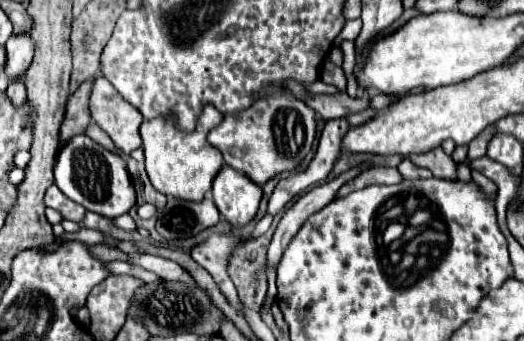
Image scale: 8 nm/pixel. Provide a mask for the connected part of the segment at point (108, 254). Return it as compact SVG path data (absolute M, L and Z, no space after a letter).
M90 245L88 247L90 249L90 253L96 257L96 259L100 259L100 261L104 261L104 263L108 263L108 261L116 261L116 259L122 259L122 261L128 261L128 255L126 253L122 253L122 251L118 251L118 249L110 249L108 245Z

